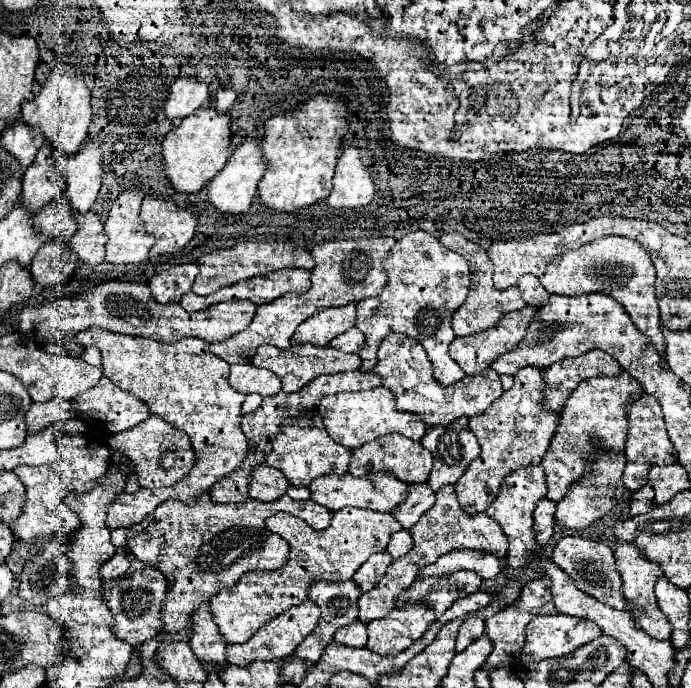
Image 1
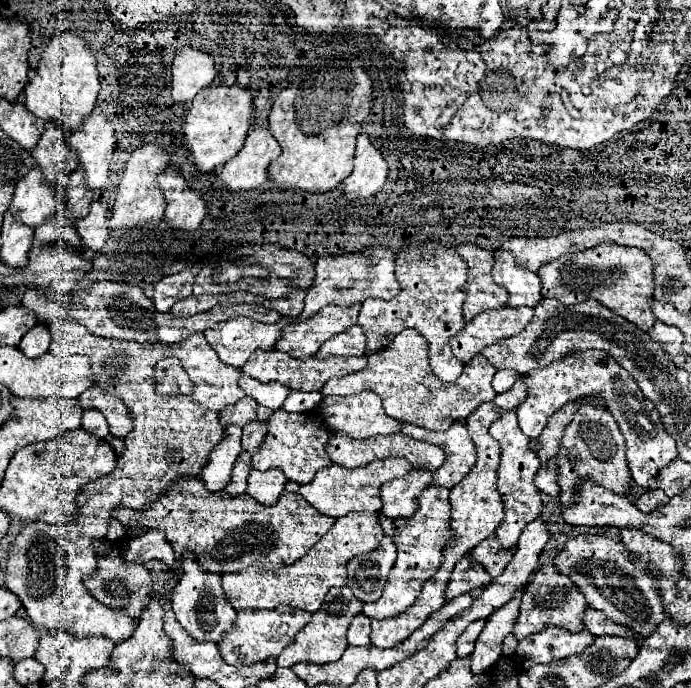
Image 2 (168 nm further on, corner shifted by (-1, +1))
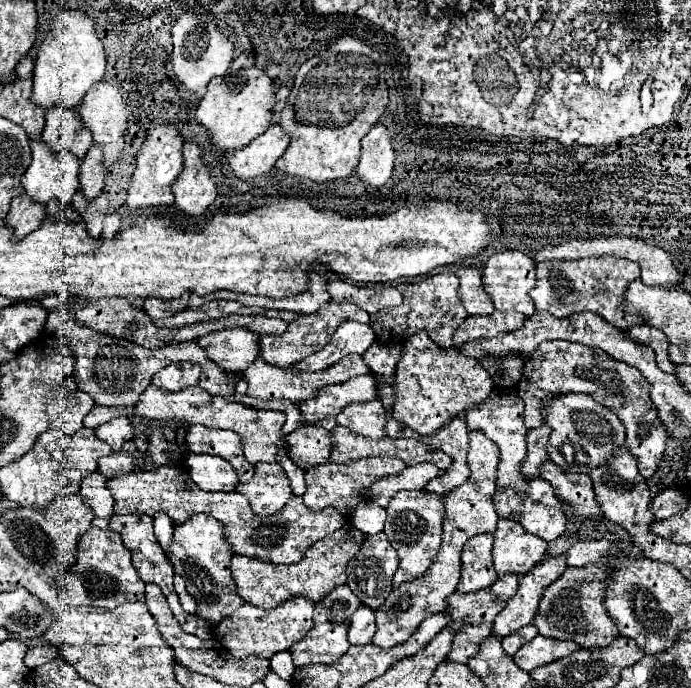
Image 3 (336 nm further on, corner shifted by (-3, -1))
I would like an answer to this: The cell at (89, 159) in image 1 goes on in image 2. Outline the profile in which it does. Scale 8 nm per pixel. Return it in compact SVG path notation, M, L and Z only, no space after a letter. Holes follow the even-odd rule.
M94 108L84 120L80 130L70 132L68 146L78 154L80 166L86 170L86 180L90 190L104 188L110 176L110 168L116 170L116 136L124 136L120 130L112 128L112 120Z

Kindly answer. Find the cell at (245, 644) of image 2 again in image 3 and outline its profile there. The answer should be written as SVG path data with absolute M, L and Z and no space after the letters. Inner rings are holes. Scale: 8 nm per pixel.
M304 596L290 598L274 610L262 610L252 604L244 604L232 616L224 618L214 628L214 634L218 642L228 650L228 654L232 654L234 658L248 658L248 656L272 658L276 652L290 650L294 642L304 638L304 634L312 628L312 612L314 602Z

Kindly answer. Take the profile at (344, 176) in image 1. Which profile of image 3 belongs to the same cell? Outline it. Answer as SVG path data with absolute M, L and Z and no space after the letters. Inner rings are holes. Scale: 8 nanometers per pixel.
M376 122L362 138L362 154L356 172L364 184L380 188L390 180L392 170L394 150L390 146L390 132L382 122Z

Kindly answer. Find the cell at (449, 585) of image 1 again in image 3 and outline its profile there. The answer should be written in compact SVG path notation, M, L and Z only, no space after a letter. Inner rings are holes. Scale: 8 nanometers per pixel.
M478 534L464 544L462 578L456 588L458 592L466 594L486 590L498 580L498 574L492 566L490 550L492 550L492 534Z

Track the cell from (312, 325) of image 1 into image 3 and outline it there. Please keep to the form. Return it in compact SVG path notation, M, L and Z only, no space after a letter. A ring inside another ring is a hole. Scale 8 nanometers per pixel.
M328 302L328 304L324 304L316 314L300 316L298 320L290 322L286 334L280 334L280 336L272 336L272 334L262 336L262 338L260 338L260 348L262 348L260 356L262 356L266 362L270 362L272 366L284 366L284 368L294 366L294 364L298 364L302 358L306 358L306 356L322 350L322 346L326 346L326 342L330 342L334 330L336 330L342 322L346 322L346 320L370 322L370 316L368 316L362 308L358 308L356 304L330 304L330 302Z

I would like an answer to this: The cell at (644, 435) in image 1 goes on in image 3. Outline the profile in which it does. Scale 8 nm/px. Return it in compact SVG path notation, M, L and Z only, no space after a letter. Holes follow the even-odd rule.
M566 340L542 342L530 360L524 364L522 380L518 382L518 394L526 404L524 426L528 430L544 424L542 410L546 404L560 394L590 394L598 404L610 408L620 422L626 426L626 446L630 454L638 460L638 470L642 478L652 478L666 450L666 428L658 420L656 406L648 396L646 378L632 366L610 358L600 348L588 348L584 344L574 344Z

